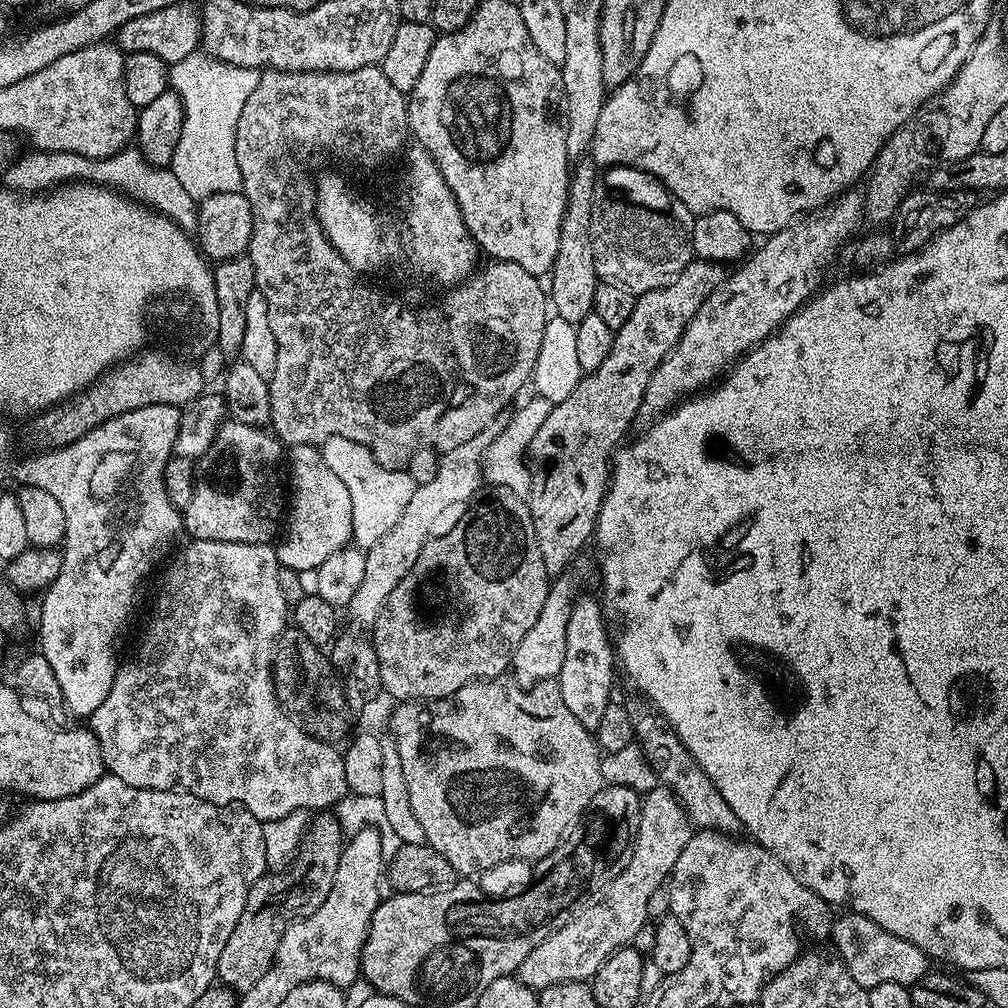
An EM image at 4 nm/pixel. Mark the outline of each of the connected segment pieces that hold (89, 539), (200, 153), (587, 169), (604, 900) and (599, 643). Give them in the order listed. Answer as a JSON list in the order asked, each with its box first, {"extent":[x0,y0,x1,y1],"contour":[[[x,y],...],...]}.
[{"extent":[23,404,181,718],"contour":[[[169,404],[130,410],[102,422],[85,432],[82,438],[61,448],[29,455],[32,457],[24,464],[23,483],[46,490],[66,513],[61,572],[43,593],[44,601],[40,604],[38,652],[50,662],[50,670],[54,670],[54,678],[58,678],[58,690],[62,690],[64,707],[71,715],[73,712],[76,716],[90,718],[94,710],[106,702],[118,667],[116,639],[132,612],[136,591],[151,574],[152,567],[171,550],[176,535],[181,535],[181,509],[172,505],[163,485],[164,471],[174,455],[181,413],[180,408]]]},{"extent":[170,50,259,202],"contour":[[[200,50],[171,65],[170,88],[181,98],[184,121],[170,167],[190,198],[199,202],[214,194],[241,191],[236,157],[238,118],[242,118],[242,106],[246,106],[246,98],[254,94],[259,81],[257,69],[239,68]]]},{"extent":[550,158,598,325],"contour":[[[581,158],[571,165],[568,177],[568,205],[562,218],[562,230],[558,238],[558,254],[552,263],[550,281],[550,308],[553,313],[566,322],[578,325],[582,318],[593,312],[594,290],[598,283],[594,266],[594,250],[590,238],[590,218],[592,217],[592,199],[596,193],[598,172],[597,161]]]},{"extent":[518,786,693,990],"contour":[[[663,786],[650,789],[640,802],[640,821],[630,859],[591,904],[526,954],[518,979],[534,990],[571,980],[591,981],[606,958],[619,948],[631,945],[638,930],[649,923],[650,898],[656,890],[665,887],[674,870],[674,862],[678,862],[678,854],[686,850],[686,842],[690,842],[693,831],[692,821],[670,789]]]},{"extent":[558,595,618,733],"contour":[[[577,595],[572,601],[570,622],[566,622],[566,658],[562,658],[562,670],[558,677],[562,702],[570,709],[570,714],[595,733],[598,722],[608,704],[613,703],[612,683],[618,680],[618,661],[614,651],[609,625],[602,611],[599,599],[592,596]]]}]

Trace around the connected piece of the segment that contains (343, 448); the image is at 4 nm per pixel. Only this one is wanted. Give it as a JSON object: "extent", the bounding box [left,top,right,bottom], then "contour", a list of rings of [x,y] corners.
{"extent":[322,438,417,550],"contour":[[[326,438],[322,451],[326,466],[330,466],[350,496],[352,540],[355,547],[361,550],[372,548],[390,531],[394,522],[402,518],[402,510],[406,510],[417,484],[412,481],[407,470],[382,467],[370,449],[350,438]]]}

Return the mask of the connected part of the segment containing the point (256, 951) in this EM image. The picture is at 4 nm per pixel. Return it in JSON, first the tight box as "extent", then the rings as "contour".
{"extent":[216,810,345,994],"contour":[[[328,810],[321,811],[311,817],[300,847],[287,867],[269,871],[254,882],[246,898],[246,906],[242,906],[242,918],[238,918],[238,926],[234,926],[234,934],[230,934],[230,942],[226,942],[226,946],[222,946],[222,954],[218,954],[216,980],[223,987],[243,994],[254,986],[254,982],[258,982],[258,978],[262,978],[262,974],[266,974],[266,970],[270,970],[278,942],[282,942],[282,934],[286,934],[293,922],[314,914],[314,910],[326,902],[326,894],[330,894],[330,886],[334,886],[334,874],[345,843],[345,835],[335,815]]]}

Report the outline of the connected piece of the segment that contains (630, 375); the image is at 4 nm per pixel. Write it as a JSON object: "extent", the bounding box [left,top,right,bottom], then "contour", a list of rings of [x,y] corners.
{"extent":[526,258,726,577],"contour":[[[696,258],[666,286],[639,293],[636,296],[634,311],[630,313],[630,322],[615,329],[606,362],[602,362],[598,370],[581,375],[575,390],[562,402],[552,405],[550,414],[546,414],[546,422],[542,422],[538,434],[534,434],[534,442],[530,442],[528,451],[531,467],[535,471],[532,472],[532,485],[526,503],[530,518],[534,522],[538,546],[542,550],[542,562],[546,562],[549,577],[559,577],[567,569],[564,567],[579,554],[580,547],[587,540],[589,543],[593,539],[596,519],[610,480],[610,461],[621,447],[622,441],[629,435],[628,427],[635,422],[636,415],[641,415],[646,386],[650,386],[654,370],[664,361],[666,354],[674,350],[684,327],[695,318],[697,310],[708,301],[708,297],[725,279],[726,272],[721,265]]]}

